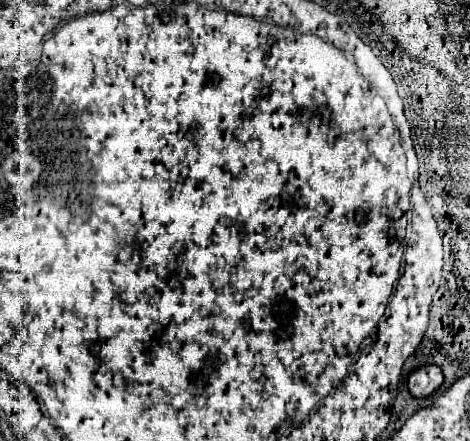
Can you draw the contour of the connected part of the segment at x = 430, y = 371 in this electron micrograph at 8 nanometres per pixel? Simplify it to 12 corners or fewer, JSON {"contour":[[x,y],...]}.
{"contour":[[436,365],[420,367],[408,377],[416,399],[434,395],[444,377]]}

